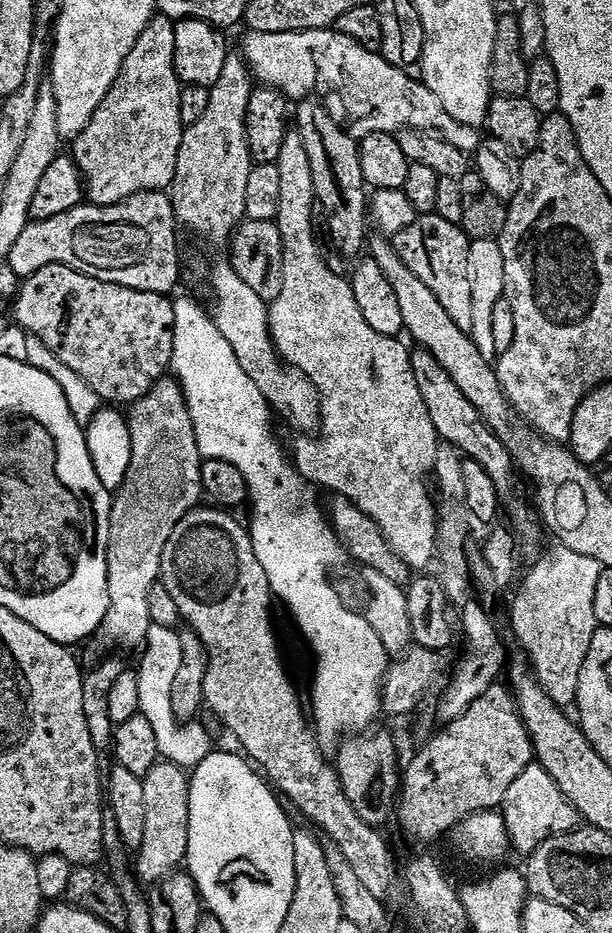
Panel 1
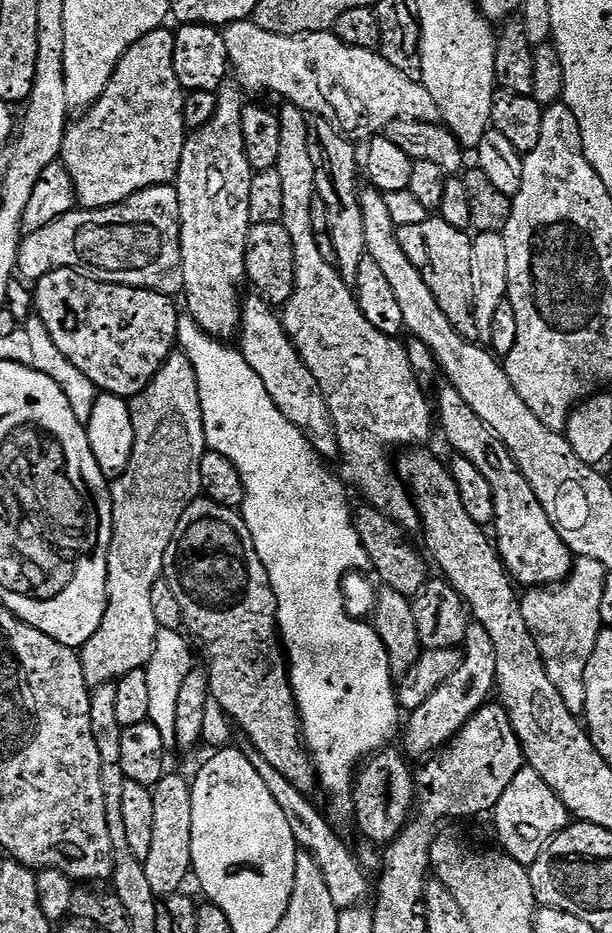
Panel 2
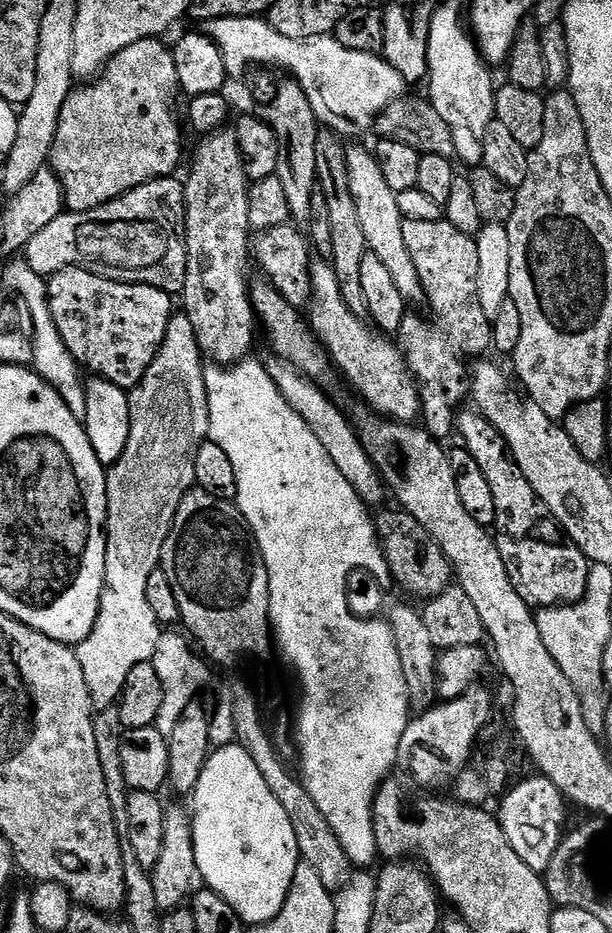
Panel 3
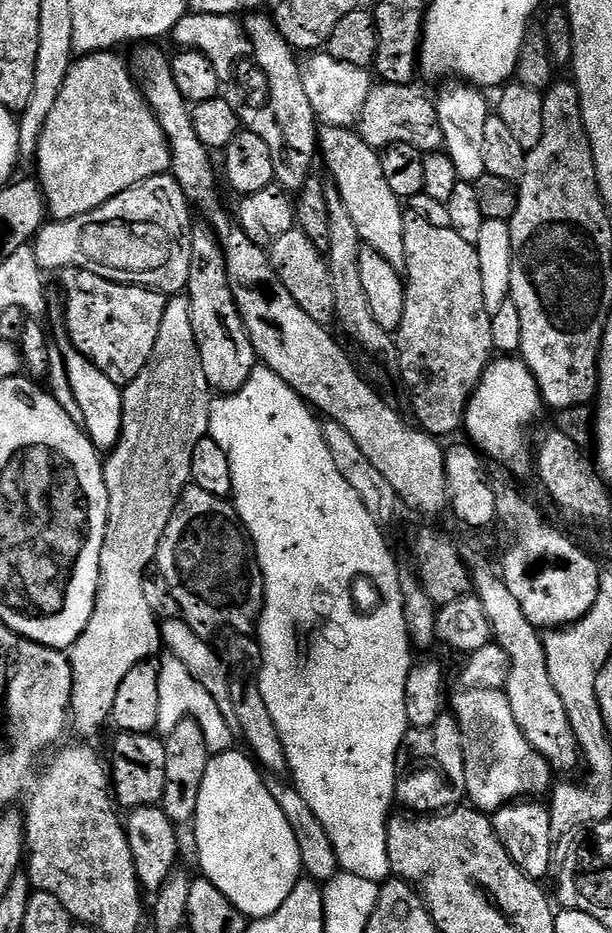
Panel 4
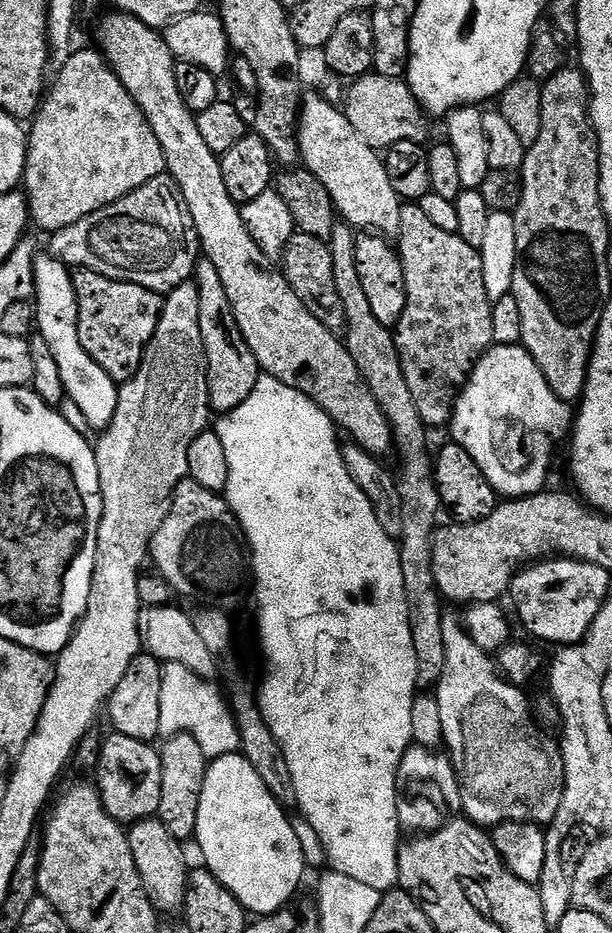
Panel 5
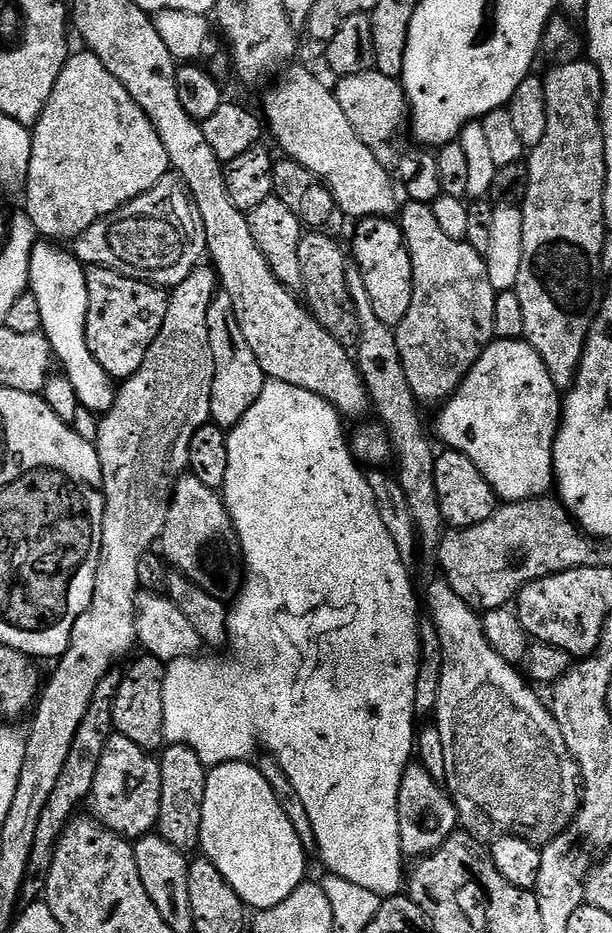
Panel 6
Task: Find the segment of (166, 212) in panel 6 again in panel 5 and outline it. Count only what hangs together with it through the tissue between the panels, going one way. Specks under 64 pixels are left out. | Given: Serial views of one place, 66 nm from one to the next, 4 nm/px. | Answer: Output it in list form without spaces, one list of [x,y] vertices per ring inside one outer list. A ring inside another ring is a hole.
[[[167,174],[74,222],[74,226],[51,233],[50,240],[51,256],[72,270],[94,270],[111,280],[137,284],[161,294],[189,283],[196,270],[196,261],[202,256],[194,218],[190,218],[190,210],[186,210],[186,202],[174,178]]]

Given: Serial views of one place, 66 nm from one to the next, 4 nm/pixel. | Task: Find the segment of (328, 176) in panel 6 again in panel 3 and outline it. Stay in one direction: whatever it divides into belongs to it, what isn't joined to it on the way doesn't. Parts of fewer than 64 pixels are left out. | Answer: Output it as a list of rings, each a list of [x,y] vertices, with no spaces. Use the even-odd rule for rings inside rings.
[[[349,147],[346,153],[350,194],[354,196],[354,207],[358,210],[358,219],[362,221],[368,251],[371,256],[382,261],[382,266],[386,266],[386,274],[390,274],[398,294],[402,294],[405,302],[409,305],[421,303],[424,300],[422,280],[418,278],[418,269],[410,258],[410,250],[406,250],[406,242],[402,242],[402,226],[405,219],[398,210],[396,192],[390,190],[386,178],[382,178],[381,167],[369,149],[367,152],[364,148]]]

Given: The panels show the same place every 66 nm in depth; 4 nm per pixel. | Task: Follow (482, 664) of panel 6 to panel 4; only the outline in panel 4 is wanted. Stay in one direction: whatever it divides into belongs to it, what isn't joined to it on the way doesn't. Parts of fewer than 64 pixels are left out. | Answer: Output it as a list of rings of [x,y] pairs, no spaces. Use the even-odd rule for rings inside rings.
[[[498,688],[460,690],[453,700],[451,697],[450,708],[464,740],[466,796],[471,807],[494,814],[507,804],[543,797],[540,795],[553,787],[554,770],[522,734],[514,710],[510,708],[507,691]]]

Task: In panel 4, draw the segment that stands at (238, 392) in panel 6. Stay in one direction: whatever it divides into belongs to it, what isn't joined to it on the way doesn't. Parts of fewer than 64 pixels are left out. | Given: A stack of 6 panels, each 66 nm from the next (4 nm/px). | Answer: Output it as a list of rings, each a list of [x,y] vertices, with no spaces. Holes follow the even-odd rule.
[[[197,227],[193,231],[192,261],[186,295],[190,302],[194,338],[198,342],[202,370],[208,379],[209,389],[220,394],[238,391],[258,366],[258,357],[228,281],[224,251],[220,249],[220,241],[216,239],[211,227]]]

